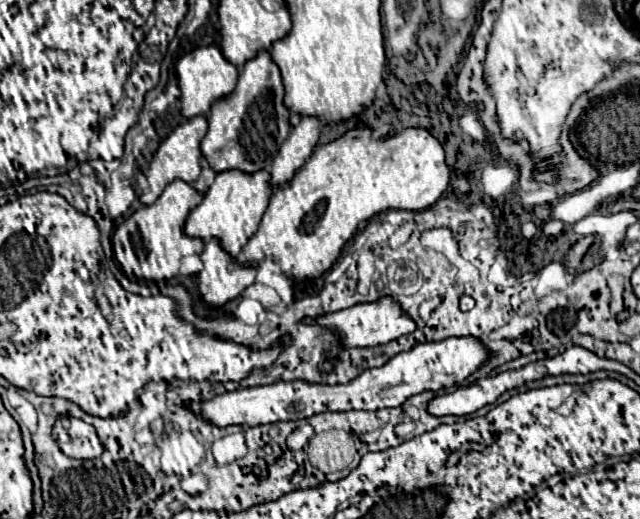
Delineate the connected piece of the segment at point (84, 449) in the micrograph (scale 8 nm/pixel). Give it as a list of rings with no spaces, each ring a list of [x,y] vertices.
[[[71,415],[57,417],[53,425],[53,437],[67,457],[93,459],[99,457],[103,451],[95,427]]]

